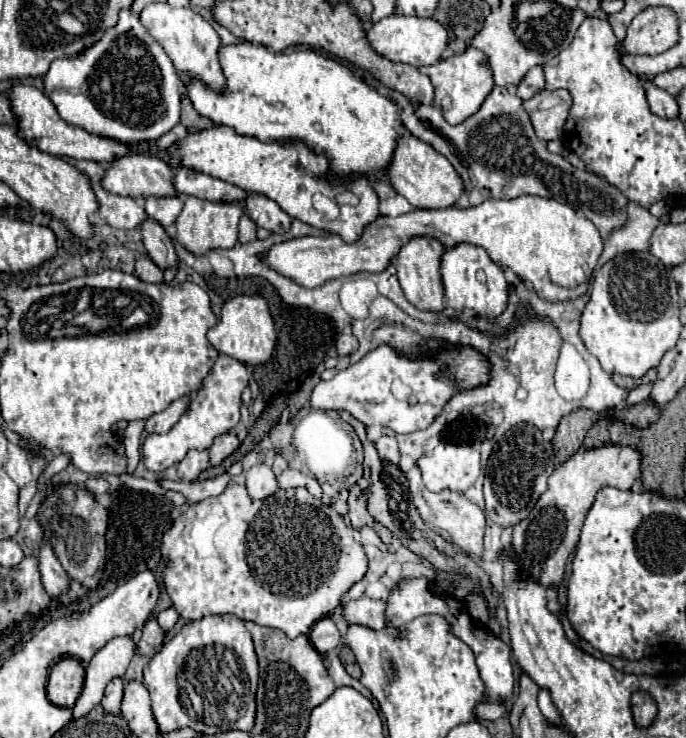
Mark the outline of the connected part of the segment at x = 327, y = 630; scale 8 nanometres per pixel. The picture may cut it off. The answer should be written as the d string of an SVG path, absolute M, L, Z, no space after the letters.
M330 616L318 620L310 630L310 640L320 654L328 654L330 650L334 650L340 642L340 632L338 632L334 620Z

